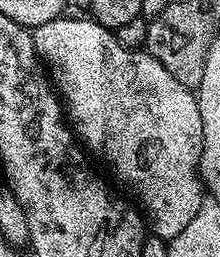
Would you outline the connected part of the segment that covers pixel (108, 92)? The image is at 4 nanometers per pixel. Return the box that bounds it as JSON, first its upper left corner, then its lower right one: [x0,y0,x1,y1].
[32,17,203,241]

